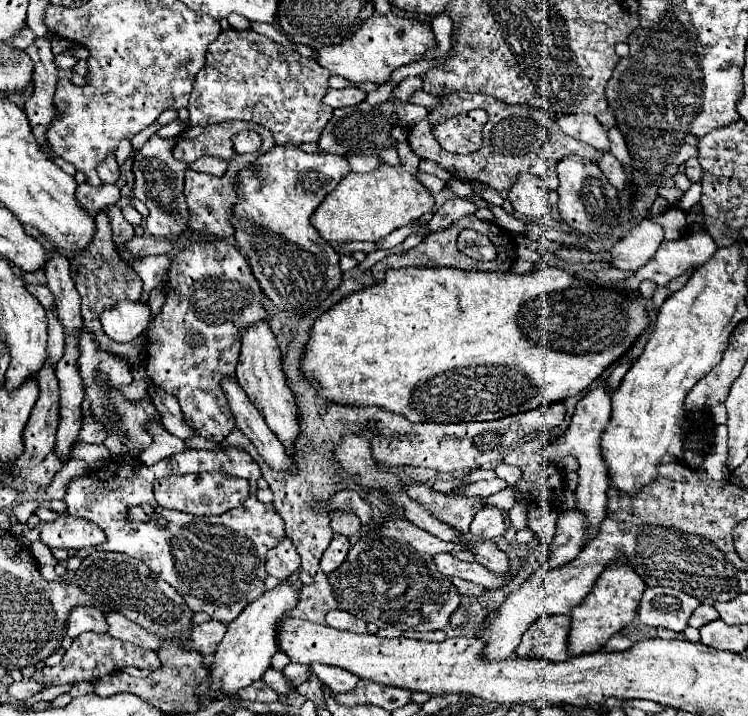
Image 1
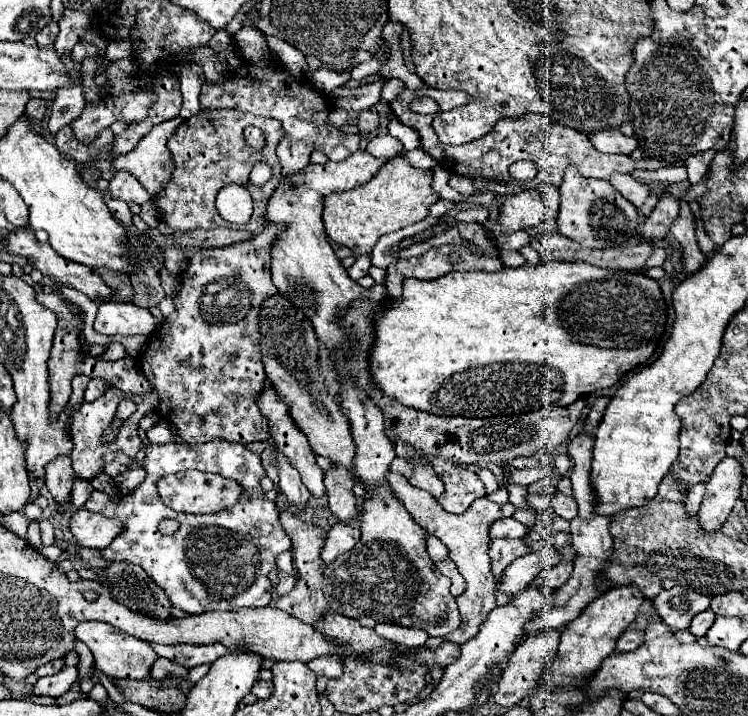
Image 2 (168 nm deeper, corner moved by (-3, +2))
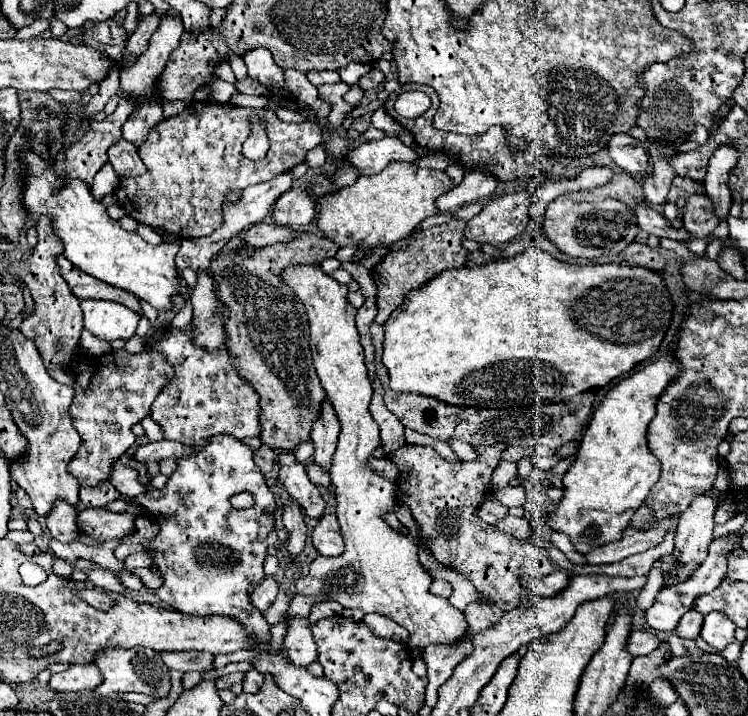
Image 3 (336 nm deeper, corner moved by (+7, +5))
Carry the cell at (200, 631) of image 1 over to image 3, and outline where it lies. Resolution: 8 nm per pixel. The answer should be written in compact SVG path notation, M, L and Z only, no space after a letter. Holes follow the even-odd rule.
M165 652L159 656L171 670L179 670L179 672L211 670L215 660L215 656L209 652Z

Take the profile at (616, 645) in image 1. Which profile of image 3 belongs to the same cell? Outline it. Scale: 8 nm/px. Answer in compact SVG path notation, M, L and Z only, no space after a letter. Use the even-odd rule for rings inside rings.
M633 630L627 642L629 654L631 656L641 656L641 654L651 654L655 648L659 648L661 640L655 632L649 630Z

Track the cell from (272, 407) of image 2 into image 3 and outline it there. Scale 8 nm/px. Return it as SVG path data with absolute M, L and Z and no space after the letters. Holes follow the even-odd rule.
M277 450L277 458L281 462L279 482L285 486L287 494L301 506L305 516L319 520L323 516L325 502L323 502L317 486L309 480L309 476L305 472L305 464L297 462L297 458L291 452Z

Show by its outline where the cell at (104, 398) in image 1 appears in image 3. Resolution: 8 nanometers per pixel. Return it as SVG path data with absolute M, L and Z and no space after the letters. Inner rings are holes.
M103 482L101 486L95 486L95 488L79 490L81 508L99 508L99 506L105 506L105 504L117 500L117 498L121 498L121 494L115 490L113 484L107 484L107 482Z

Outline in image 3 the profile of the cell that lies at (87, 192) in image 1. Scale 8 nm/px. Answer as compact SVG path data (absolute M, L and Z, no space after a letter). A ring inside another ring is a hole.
M119 138L109 150L107 150L107 156L109 156L109 162L113 164L115 172L119 176L125 176L125 174L133 174L133 176L141 176L147 172L145 164L141 162L139 154L137 154L137 148L133 148L131 142L127 142L125 138Z

